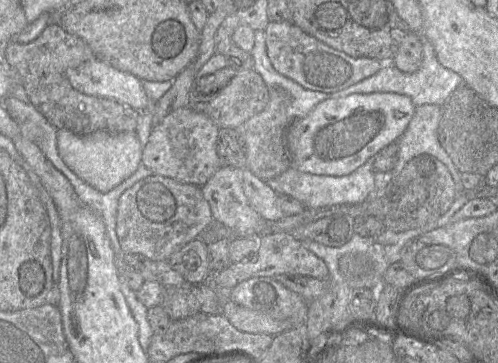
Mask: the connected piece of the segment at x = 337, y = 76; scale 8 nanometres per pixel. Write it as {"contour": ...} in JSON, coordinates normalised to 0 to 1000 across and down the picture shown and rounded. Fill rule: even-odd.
{"contour":[[[540,58],[530,94],[536,152],[550,190],[620,248],[655,256],[685,251],[769,187],[769,171],[757,163],[711,160],[655,124],[586,58]]]}

